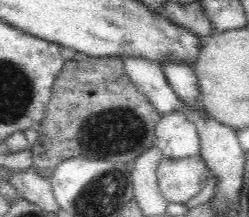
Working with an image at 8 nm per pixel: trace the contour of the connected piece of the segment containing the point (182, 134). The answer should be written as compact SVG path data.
M186 109L163 114L156 126L156 141L155 146L162 152L164 158L184 159L200 154L201 140L195 124L191 119L187 118Z

